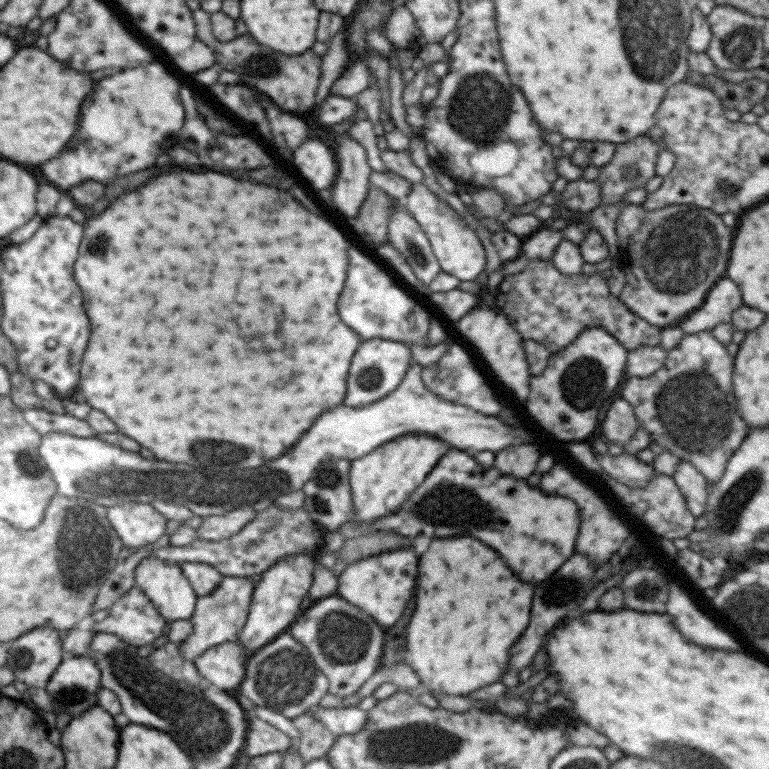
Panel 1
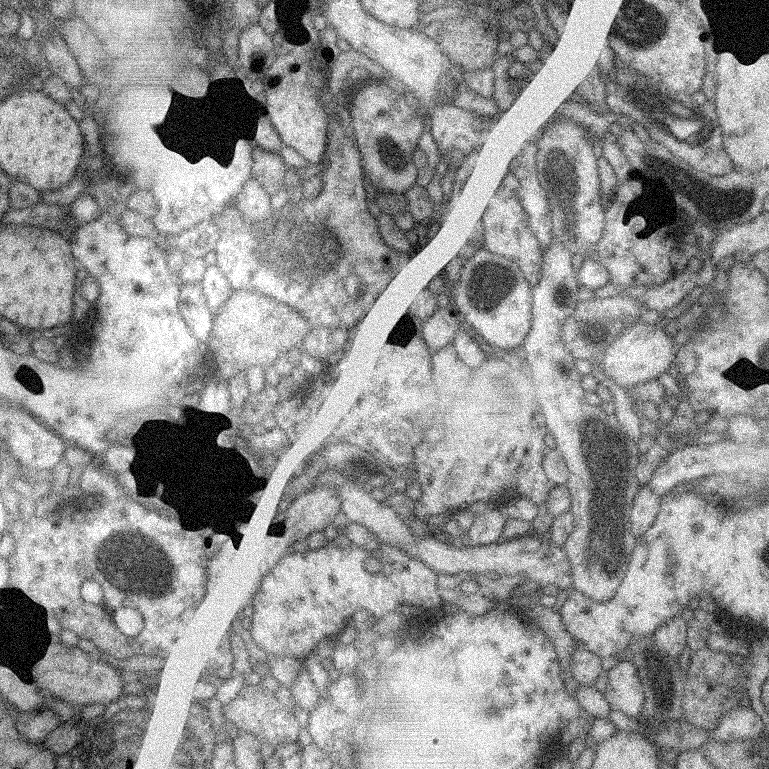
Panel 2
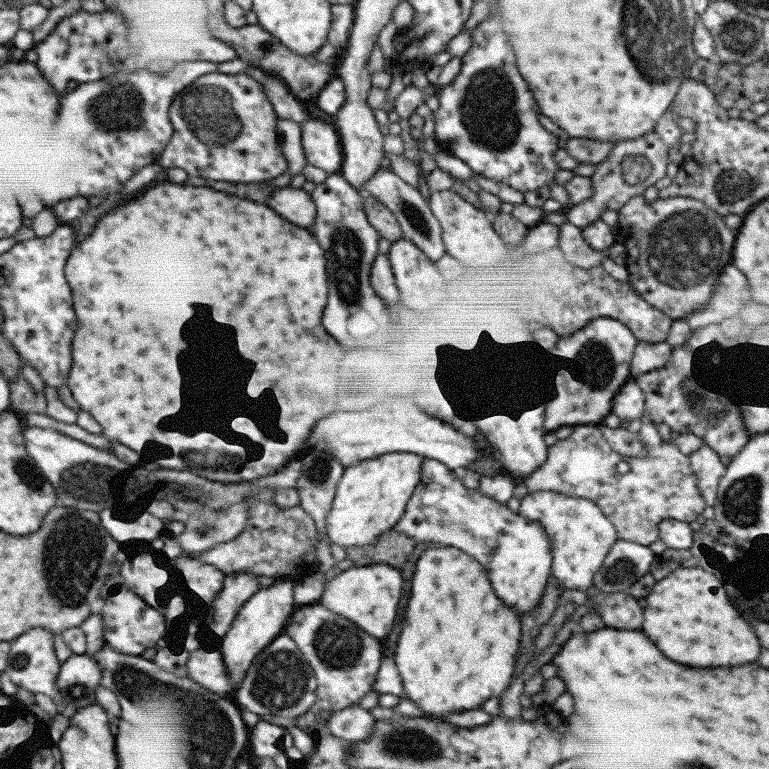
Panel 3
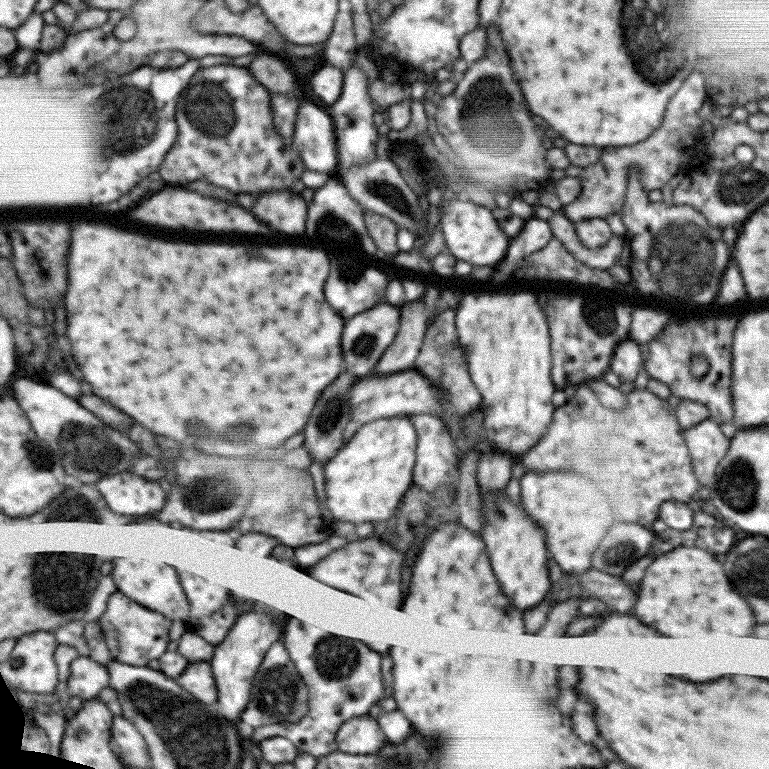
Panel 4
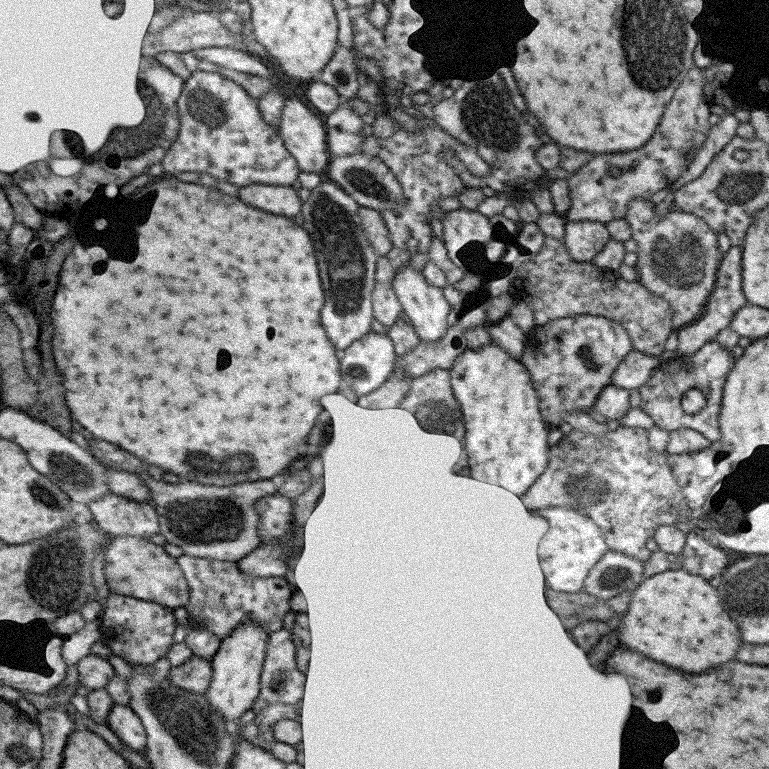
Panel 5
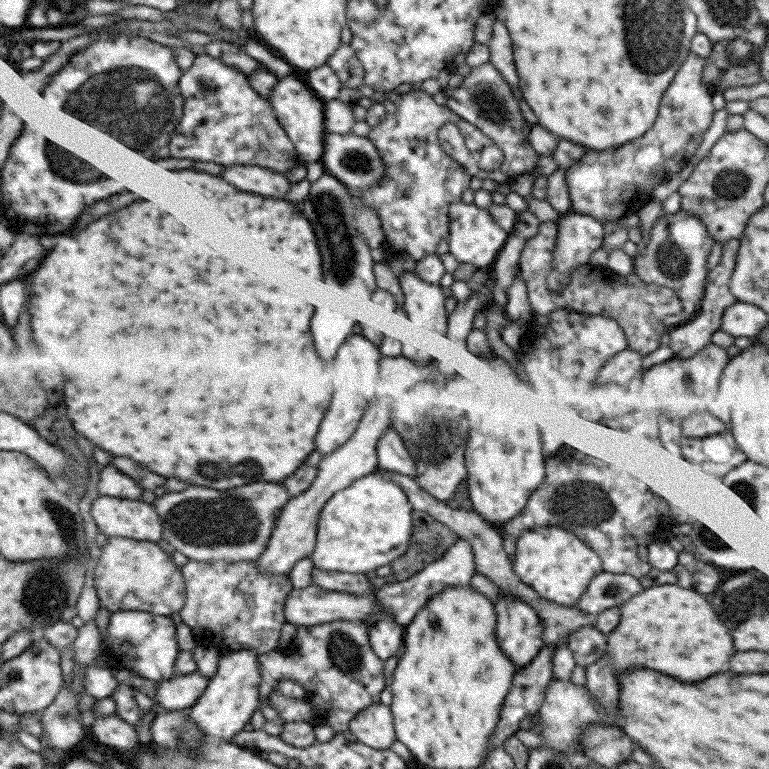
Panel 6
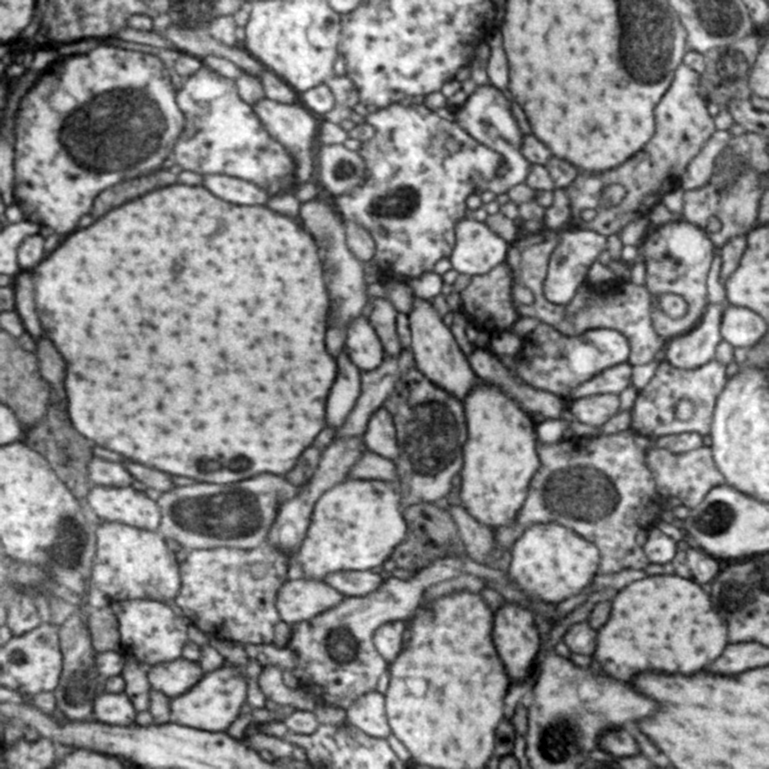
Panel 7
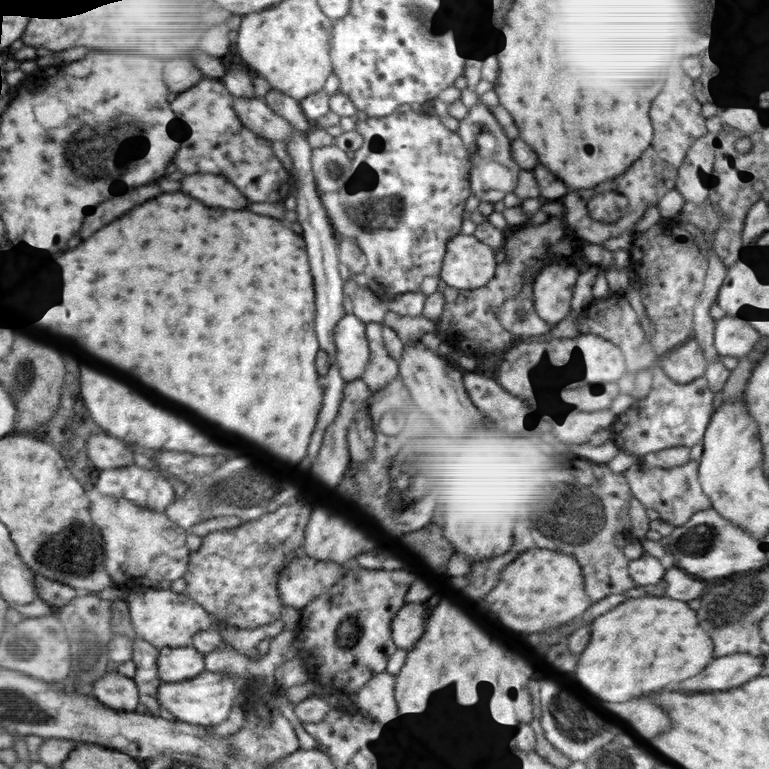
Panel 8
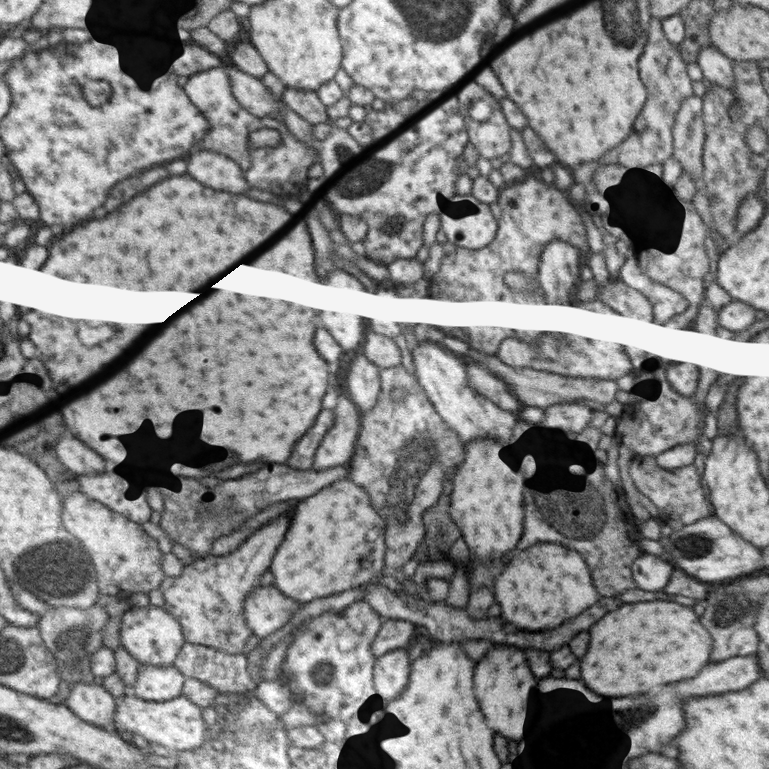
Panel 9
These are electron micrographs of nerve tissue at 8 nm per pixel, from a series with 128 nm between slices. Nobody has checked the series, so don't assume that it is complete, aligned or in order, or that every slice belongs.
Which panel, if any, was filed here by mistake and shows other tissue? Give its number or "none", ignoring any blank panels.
2

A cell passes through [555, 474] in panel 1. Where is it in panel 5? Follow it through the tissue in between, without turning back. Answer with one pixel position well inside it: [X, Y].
[562, 544]

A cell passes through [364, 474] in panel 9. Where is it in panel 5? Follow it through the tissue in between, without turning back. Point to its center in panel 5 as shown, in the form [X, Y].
[429, 420]

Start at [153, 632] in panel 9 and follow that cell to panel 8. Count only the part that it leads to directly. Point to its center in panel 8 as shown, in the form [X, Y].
[166, 620]

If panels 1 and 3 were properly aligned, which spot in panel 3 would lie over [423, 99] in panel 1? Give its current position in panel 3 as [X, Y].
[433, 89]

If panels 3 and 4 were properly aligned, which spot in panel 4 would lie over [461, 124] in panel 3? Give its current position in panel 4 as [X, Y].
[462, 126]

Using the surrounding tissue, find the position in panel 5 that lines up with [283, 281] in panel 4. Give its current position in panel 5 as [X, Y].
[280, 306]

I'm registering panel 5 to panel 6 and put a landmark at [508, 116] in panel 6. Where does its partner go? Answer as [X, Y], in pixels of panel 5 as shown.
[507, 128]

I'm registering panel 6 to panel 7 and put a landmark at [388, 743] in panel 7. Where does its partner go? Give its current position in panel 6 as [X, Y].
[389, 752]

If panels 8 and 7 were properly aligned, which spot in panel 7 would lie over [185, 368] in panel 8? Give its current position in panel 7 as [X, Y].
[197, 349]

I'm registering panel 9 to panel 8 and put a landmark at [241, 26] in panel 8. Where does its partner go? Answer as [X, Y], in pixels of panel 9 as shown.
[251, 11]

